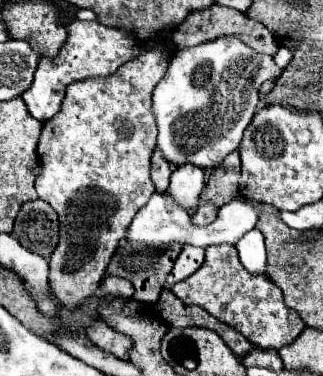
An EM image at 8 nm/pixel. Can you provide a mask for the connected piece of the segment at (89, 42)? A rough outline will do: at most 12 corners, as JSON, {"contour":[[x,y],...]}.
{"contour":[[72,19],[56,59],[40,59],[22,95],[40,123],[66,87],[108,77],[142,51],[176,53],[172,29],[140,41],[98,21]]}

